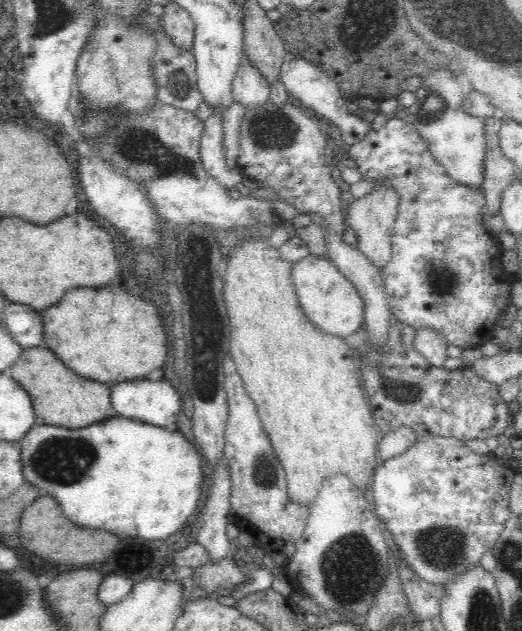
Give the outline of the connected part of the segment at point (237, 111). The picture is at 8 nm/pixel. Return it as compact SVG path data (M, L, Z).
M233 100L222 113L223 115L223 157L227 166L237 169L236 159L239 157L238 127L243 121L246 109L243 104Z

